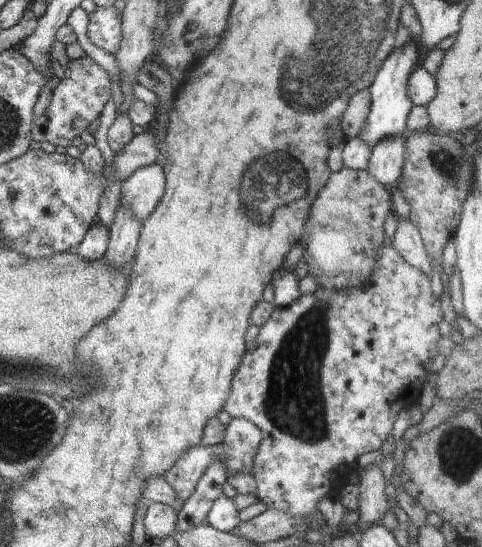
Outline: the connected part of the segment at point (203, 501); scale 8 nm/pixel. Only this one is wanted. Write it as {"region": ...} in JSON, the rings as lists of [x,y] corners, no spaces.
{"region":[[[215,461],[207,467],[203,477],[197,482],[195,491],[184,502],[183,509],[178,512],[177,531],[187,531],[197,527],[208,519],[213,503],[223,496],[223,485],[227,482],[227,471],[221,461]]]}

